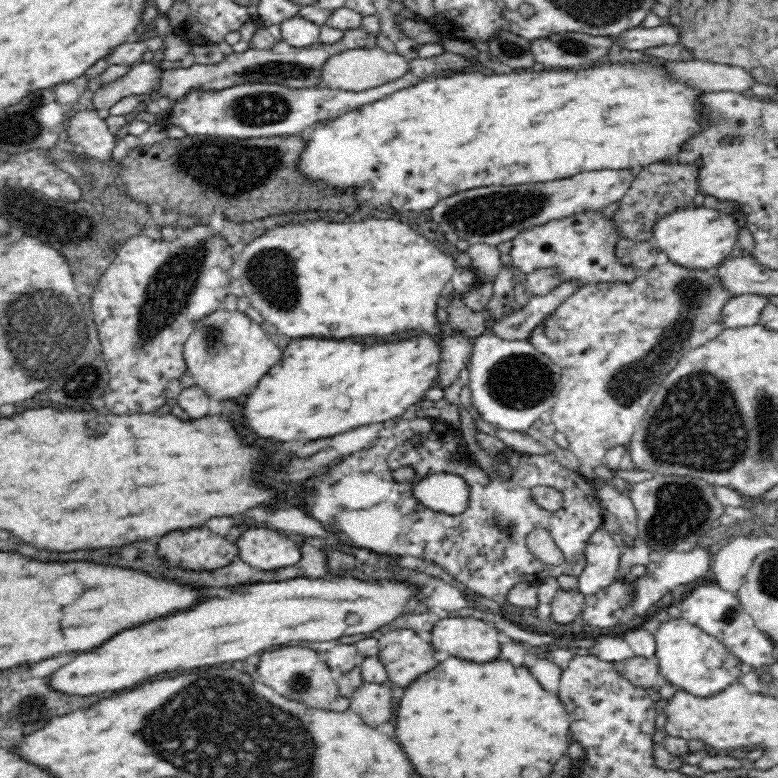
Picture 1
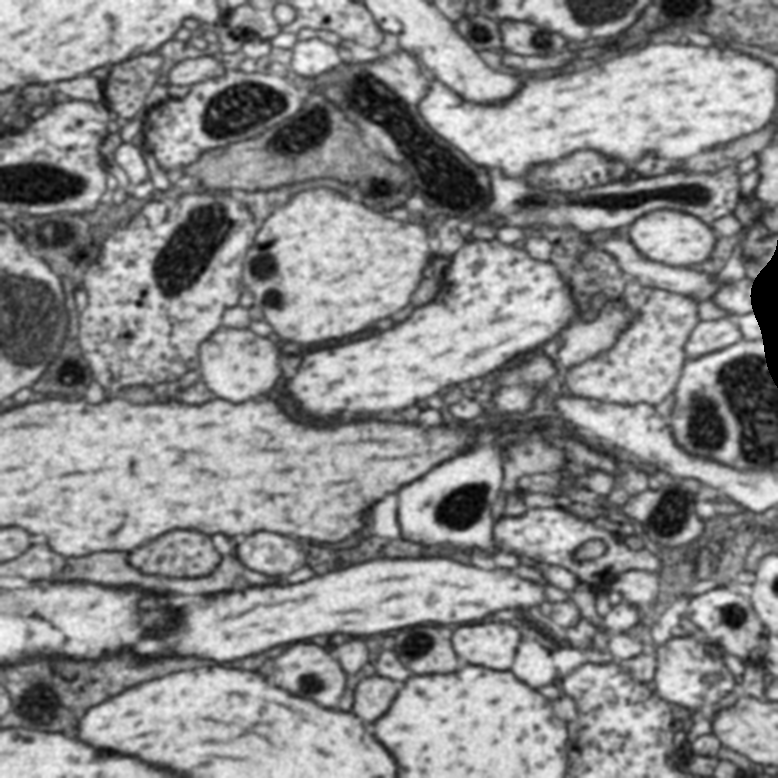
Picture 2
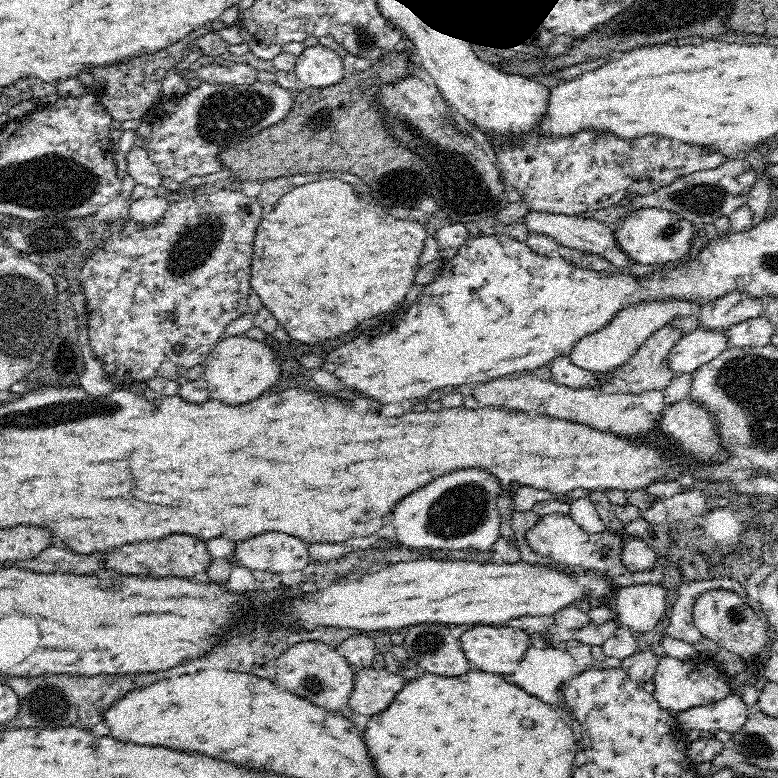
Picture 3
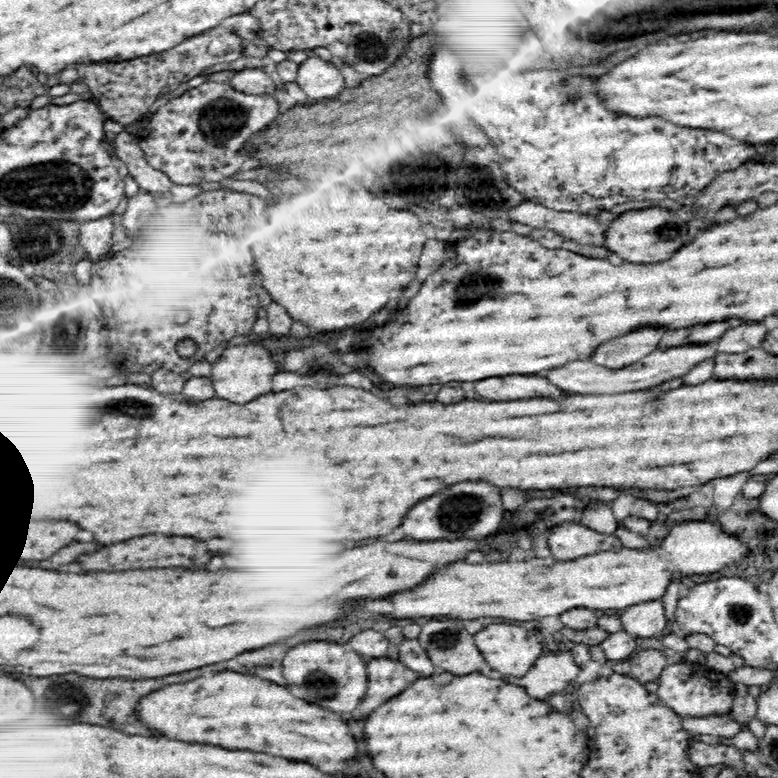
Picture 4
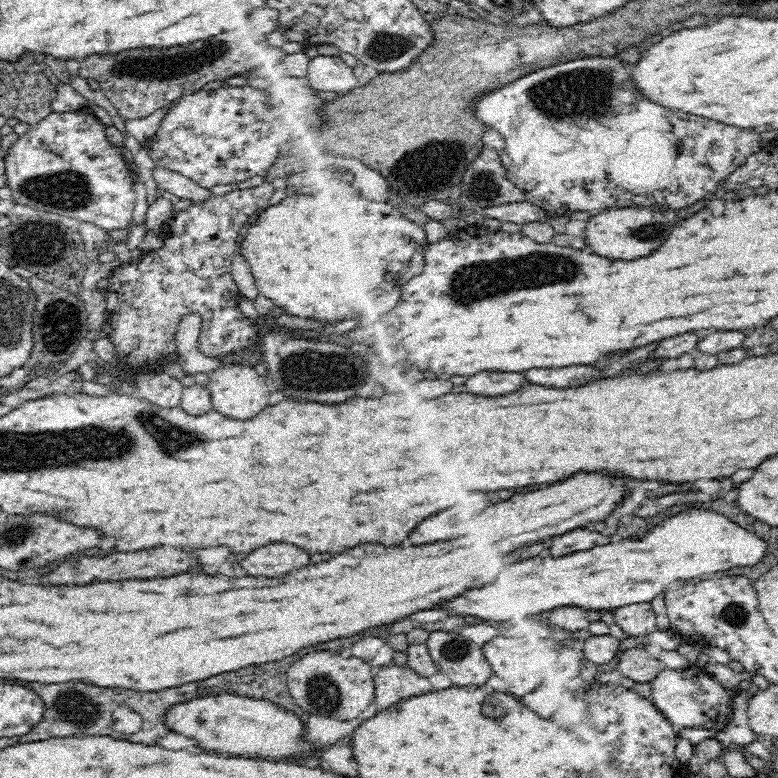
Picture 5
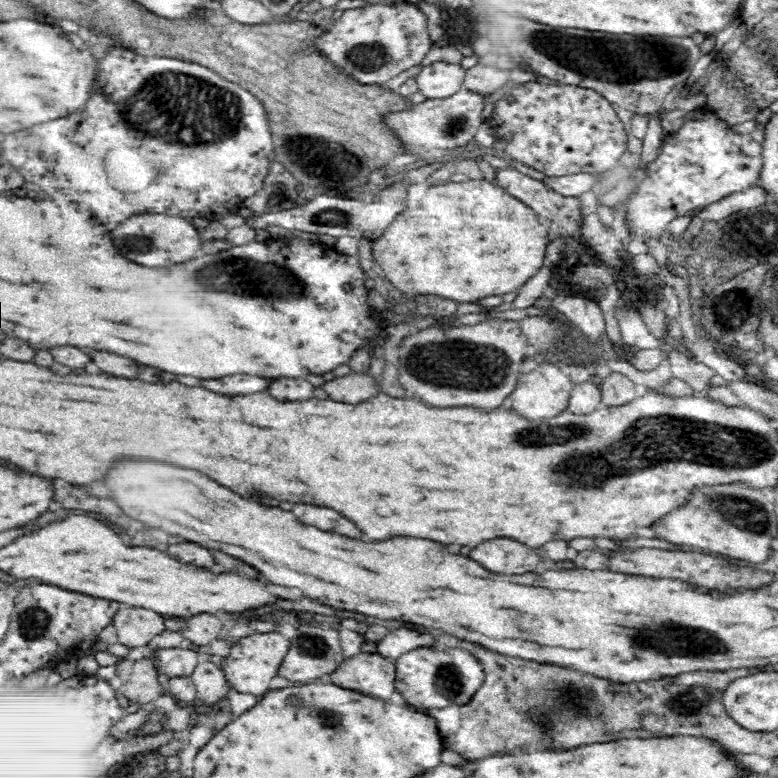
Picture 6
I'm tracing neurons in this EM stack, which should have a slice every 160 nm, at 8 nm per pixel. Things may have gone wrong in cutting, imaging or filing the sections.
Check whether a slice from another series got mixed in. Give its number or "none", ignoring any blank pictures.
none

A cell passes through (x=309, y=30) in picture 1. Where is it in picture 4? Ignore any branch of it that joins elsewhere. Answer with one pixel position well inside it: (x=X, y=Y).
(x=322, y=81)

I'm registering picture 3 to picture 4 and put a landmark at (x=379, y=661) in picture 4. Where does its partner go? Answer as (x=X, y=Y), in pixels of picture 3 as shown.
(x=374, y=664)

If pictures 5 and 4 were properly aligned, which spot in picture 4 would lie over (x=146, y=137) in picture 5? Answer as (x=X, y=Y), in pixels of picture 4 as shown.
(x=138, y=133)

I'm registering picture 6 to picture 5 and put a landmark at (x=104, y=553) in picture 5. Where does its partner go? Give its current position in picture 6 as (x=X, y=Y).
(x=676, y=546)

